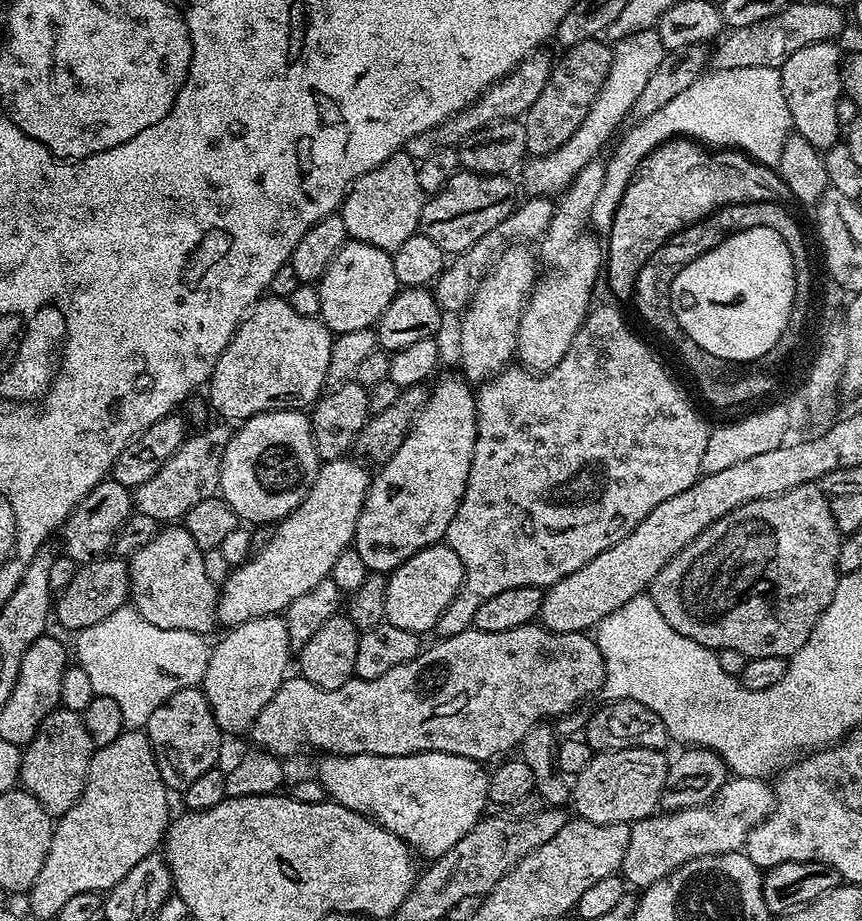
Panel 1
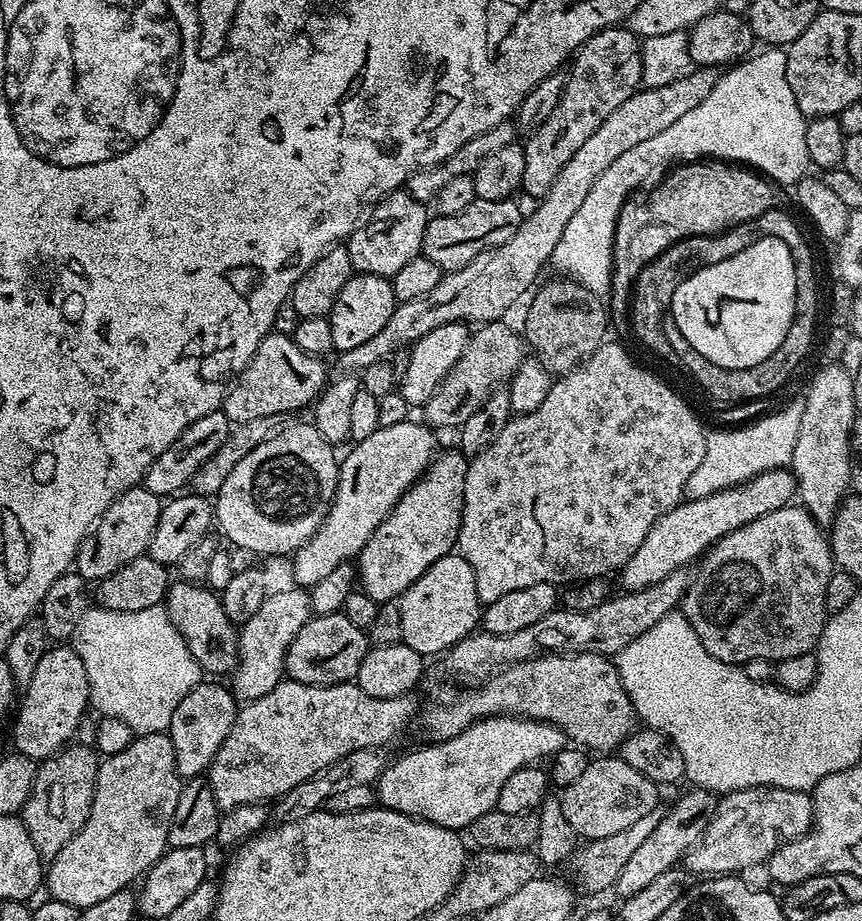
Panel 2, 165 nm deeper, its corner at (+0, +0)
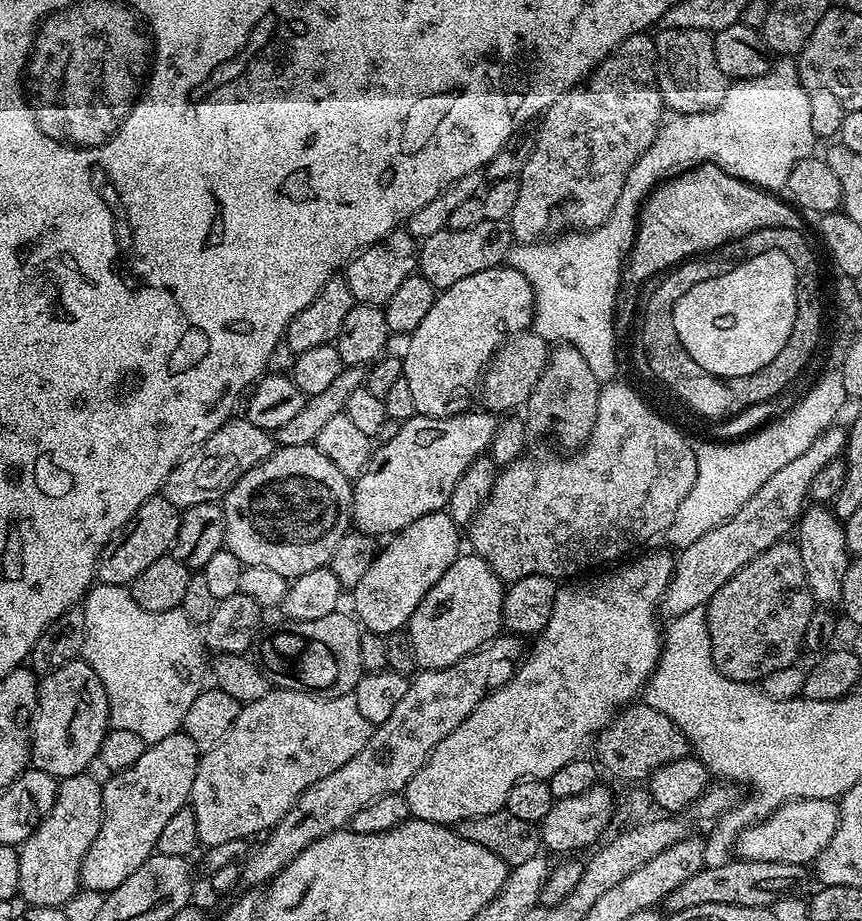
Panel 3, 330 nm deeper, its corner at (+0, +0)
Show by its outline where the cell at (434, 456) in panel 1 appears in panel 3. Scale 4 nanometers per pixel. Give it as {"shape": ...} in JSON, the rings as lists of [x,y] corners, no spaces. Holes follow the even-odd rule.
{"shape":[[[444,510],[422,514],[418,522],[410,522],[410,526],[395,533],[387,541],[389,544],[377,551],[374,562],[370,562],[370,570],[366,570],[358,586],[351,589],[351,611],[355,619],[367,631],[383,637],[401,631],[414,610],[418,610],[418,602],[430,594],[430,586],[434,586],[434,582],[438,582],[461,555],[460,536],[462,540],[461,529]]]}

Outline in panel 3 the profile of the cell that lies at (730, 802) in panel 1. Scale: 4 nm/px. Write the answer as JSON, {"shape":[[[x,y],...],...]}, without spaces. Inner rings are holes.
{"shape":[[[789,800],[776,812],[772,812],[760,824],[744,828],[736,839],[734,852],[739,859],[754,862],[786,862],[787,864],[811,865],[826,846],[830,846],[830,838],[834,838],[834,830],[838,830],[840,809],[836,800]]]}

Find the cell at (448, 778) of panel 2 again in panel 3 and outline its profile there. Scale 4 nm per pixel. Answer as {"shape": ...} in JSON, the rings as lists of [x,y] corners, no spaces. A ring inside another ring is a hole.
{"shape":[[[648,552],[645,556],[638,557],[637,560],[631,560],[624,562],[629,562],[629,564],[621,563],[619,566],[612,566],[607,570],[601,571],[599,574],[596,574],[601,574],[601,576],[596,576],[593,580],[584,580],[581,584],[568,582],[565,583],[568,584],[565,588],[564,585],[557,587],[556,597],[554,598],[554,610],[550,610],[550,622],[546,622],[543,630],[531,641],[531,644],[533,643],[532,649],[529,652],[527,649],[526,659],[523,663],[517,667],[512,677],[501,688],[493,690],[468,715],[466,722],[462,722],[462,726],[458,726],[458,730],[454,730],[454,734],[446,734],[446,738],[442,738],[442,742],[438,742],[438,746],[434,746],[434,750],[426,758],[426,762],[418,770],[418,774],[414,774],[414,778],[410,778],[410,782],[402,795],[408,799],[408,811],[415,819],[454,826],[466,818],[474,818],[482,814],[494,814],[501,811],[506,798],[510,794],[510,786],[514,786],[519,780],[547,780],[550,774],[554,774],[554,770],[566,766],[566,762],[575,760],[581,755],[580,747],[587,742],[588,736],[590,740],[601,730],[608,727],[616,719],[616,714],[621,708],[633,703],[643,693],[644,686],[652,676],[652,671],[656,669],[656,663],[660,657],[662,624],[658,619],[658,609],[662,594],[672,577],[674,556],[673,553],[671,556],[668,552]]]}

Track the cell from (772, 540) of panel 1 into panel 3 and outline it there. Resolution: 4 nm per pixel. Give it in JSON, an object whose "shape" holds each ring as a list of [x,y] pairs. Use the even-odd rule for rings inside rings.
{"shape":[[[781,542],[770,546],[758,558],[751,560],[714,598],[706,605],[708,617],[708,633],[712,647],[712,665],[726,678],[737,680],[743,684],[751,684],[764,679],[766,674],[774,674],[774,670],[791,668],[802,656],[806,626],[810,623],[810,614],[814,611],[814,601],[808,583],[806,572],[802,570],[802,554],[795,543]]]}

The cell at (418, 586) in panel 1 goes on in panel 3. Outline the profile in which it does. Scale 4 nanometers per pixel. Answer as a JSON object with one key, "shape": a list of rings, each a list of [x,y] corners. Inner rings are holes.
{"shape":[[[457,556],[446,574],[442,574],[442,578],[430,586],[430,594],[418,602],[418,610],[414,610],[408,619],[406,631],[410,642],[414,642],[417,665],[424,670],[454,666],[454,662],[466,658],[471,652],[477,652],[501,635],[505,587],[505,581],[500,580],[494,570],[490,570],[481,556]]]}

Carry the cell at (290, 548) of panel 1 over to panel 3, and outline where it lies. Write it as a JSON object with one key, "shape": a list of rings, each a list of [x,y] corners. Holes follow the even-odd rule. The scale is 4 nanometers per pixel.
{"shape":[[[465,410],[458,416],[417,414],[411,420],[401,423],[398,434],[391,442],[379,445],[373,451],[364,473],[355,477],[352,484],[352,519],[355,531],[384,538],[401,532],[406,526],[410,526],[410,522],[418,522],[422,514],[447,509],[450,494],[454,494],[454,486],[458,486],[458,478],[466,474],[468,467],[477,458],[487,453],[498,423],[497,417],[487,410],[472,411]]]}

